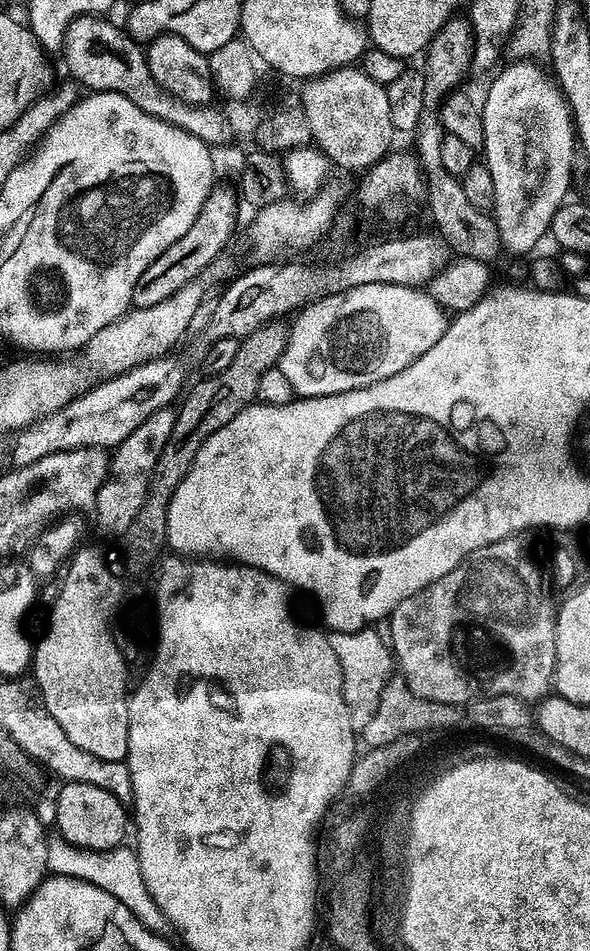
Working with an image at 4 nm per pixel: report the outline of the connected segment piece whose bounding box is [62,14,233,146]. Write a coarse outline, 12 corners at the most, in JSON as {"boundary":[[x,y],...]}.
{"boundary":[[103,15],[64,35],[73,81],[122,94],[203,144],[233,139],[212,104],[174,98],[145,49]]}

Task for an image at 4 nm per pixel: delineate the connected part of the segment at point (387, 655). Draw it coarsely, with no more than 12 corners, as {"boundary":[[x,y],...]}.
{"boundary":[[367,628],[329,631],[343,701],[361,732],[394,673],[387,641]]}

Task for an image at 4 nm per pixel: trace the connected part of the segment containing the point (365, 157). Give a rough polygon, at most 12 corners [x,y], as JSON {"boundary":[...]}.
{"boundary":[[360,66],[305,79],[310,134],[335,167],[393,147],[390,98]]}

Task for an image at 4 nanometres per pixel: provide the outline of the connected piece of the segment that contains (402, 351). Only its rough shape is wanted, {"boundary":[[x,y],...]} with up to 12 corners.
{"boundary":[[358,286],[295,313],[278,367],[329,396],[406,370],[446,327],[427,290]]}

